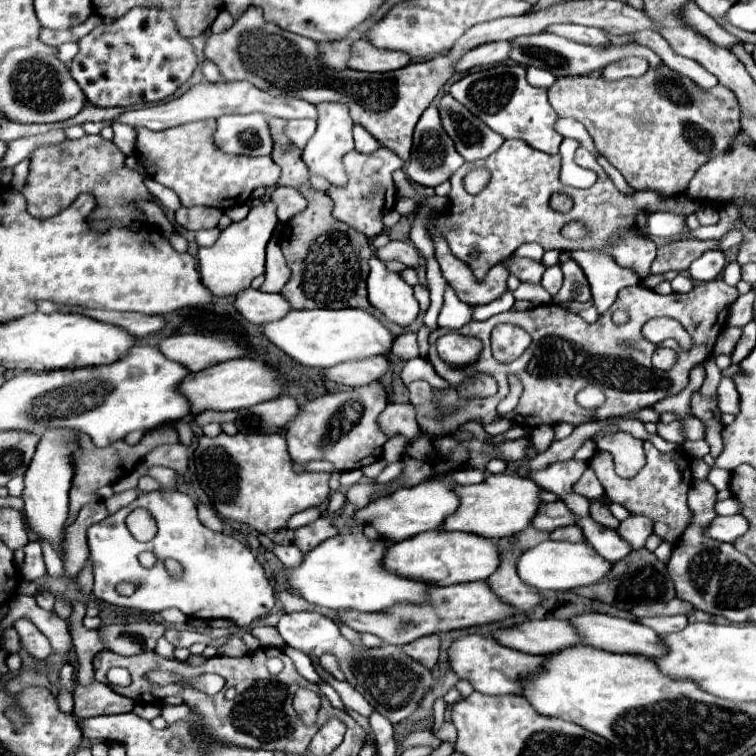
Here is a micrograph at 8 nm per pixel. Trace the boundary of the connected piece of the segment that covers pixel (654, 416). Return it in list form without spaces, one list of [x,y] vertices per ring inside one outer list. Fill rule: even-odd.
[[[644,408],[637,412],[628,413],[623,417],[628,417],[628,419],[640,419],[643,423],[657,423],[659,422],[660,414],[655,412],[652,408]]]

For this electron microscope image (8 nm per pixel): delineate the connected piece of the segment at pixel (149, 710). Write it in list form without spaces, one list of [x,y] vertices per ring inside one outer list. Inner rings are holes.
[[[146,703],[146,705],[136,705],[136,707],[134,707],[134,713],[150,721],[150,719],[154,719],[156,715],[160,715],[160,707],[158,707],[158,705],[150,705],[150,703]]]

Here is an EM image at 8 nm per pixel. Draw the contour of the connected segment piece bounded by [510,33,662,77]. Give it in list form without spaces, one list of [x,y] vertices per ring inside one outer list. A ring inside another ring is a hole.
[[[538,33],[538,35],[518,37],[516,45],[512,47],[510,59],[514,63],[524,65],[524,67],[526,65],[534,65],[534,67],[540,67],[540,69],[548,69],[556,77],[566,77],[566,75],[588,75],[592,71],[600,71],[606,65],[610,65],[610,63],[614,63],[614,61],[618,61],[622,57],[628,57],[628,55],[644,57],[650,67],[660,67],[662,65],[662,59],[656,53],[652,53],[652,49],[648,49],[644,45],[638,45],[638,43],[630,43],[626,47],[624,45],[610,45],[610,47],[582,45],[582,43],[576,43],[572,39],[566,39],[566,37],[560,37],[560,35],[552,35],[552,33]]]

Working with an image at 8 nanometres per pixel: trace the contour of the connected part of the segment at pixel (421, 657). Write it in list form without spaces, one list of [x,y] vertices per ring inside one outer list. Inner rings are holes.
[[[426,635],[426,637],[420,637],[420,639],[404,645],[402,649],[404,649],[404,653],[408,653],[416,661],[420,661],[424,667],[432,669],[438,661],[438,647],[440,647],[440,635]]]

